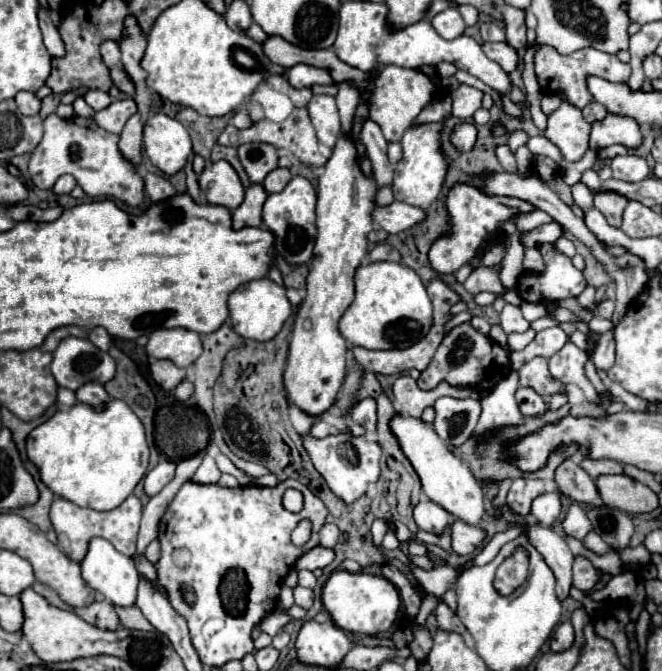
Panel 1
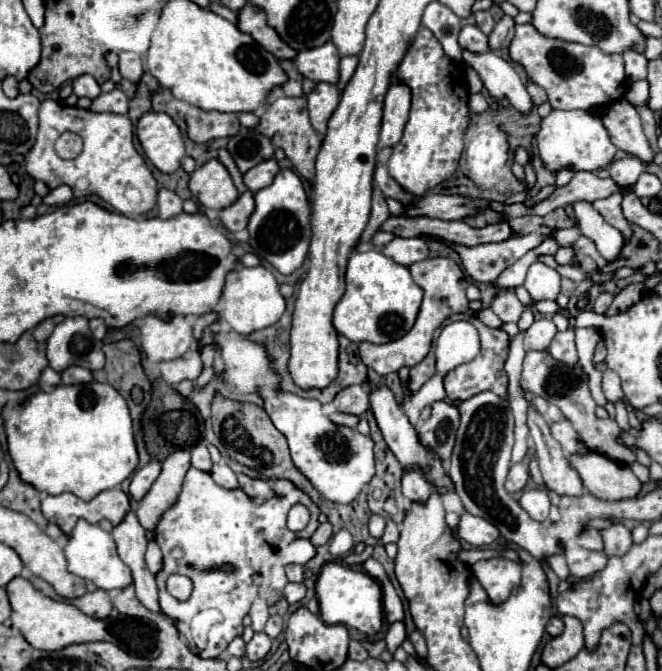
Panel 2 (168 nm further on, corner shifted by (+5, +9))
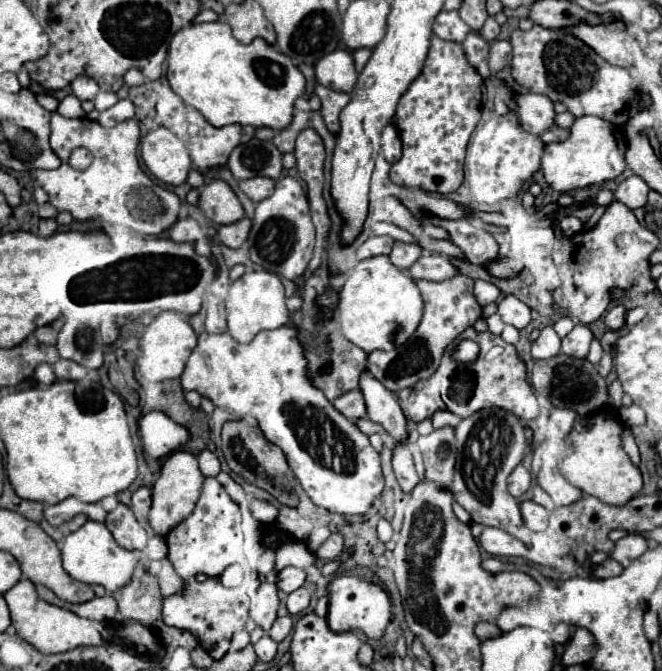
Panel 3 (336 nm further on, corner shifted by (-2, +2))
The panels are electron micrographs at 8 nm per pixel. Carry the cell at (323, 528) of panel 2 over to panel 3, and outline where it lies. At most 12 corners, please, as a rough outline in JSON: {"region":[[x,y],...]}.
{"region":[[331,533],[315,551],[319,559],[331,561],[345,545],[339,533]]}

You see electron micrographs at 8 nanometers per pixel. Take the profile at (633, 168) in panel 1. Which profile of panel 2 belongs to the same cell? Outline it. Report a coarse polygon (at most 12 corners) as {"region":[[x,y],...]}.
{"region":[[634,156],[614,160],[610,178],[628,194],[644,172]]}

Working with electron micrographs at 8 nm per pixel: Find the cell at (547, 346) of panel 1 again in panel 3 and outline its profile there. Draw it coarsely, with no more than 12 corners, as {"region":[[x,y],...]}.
{"region":[[553,327],[541,329],[531,345],[533,359],[555,357],[561,337]]}

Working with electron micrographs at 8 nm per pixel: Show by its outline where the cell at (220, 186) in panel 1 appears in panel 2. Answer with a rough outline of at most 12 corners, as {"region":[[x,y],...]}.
{"region":[[218,160],[190,176],[190,192],[204,208],[222,210],[238,190]]}

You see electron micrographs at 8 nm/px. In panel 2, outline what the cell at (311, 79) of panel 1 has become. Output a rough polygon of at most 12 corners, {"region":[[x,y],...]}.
{"region":[[332,42],[296,56],[302,76],[338,82],[340,54]]}

